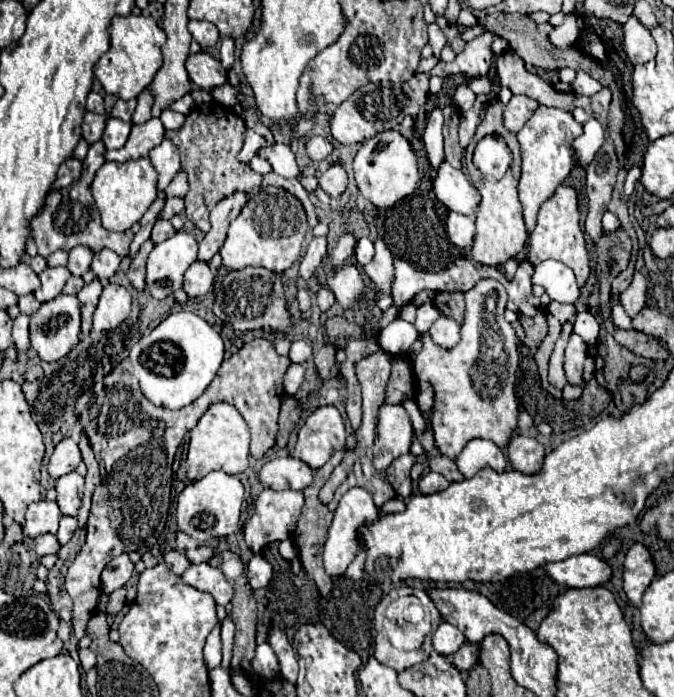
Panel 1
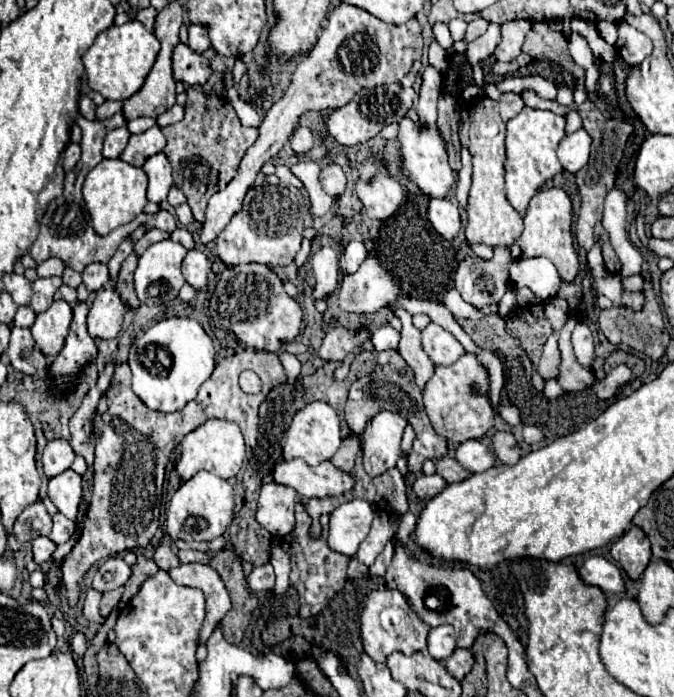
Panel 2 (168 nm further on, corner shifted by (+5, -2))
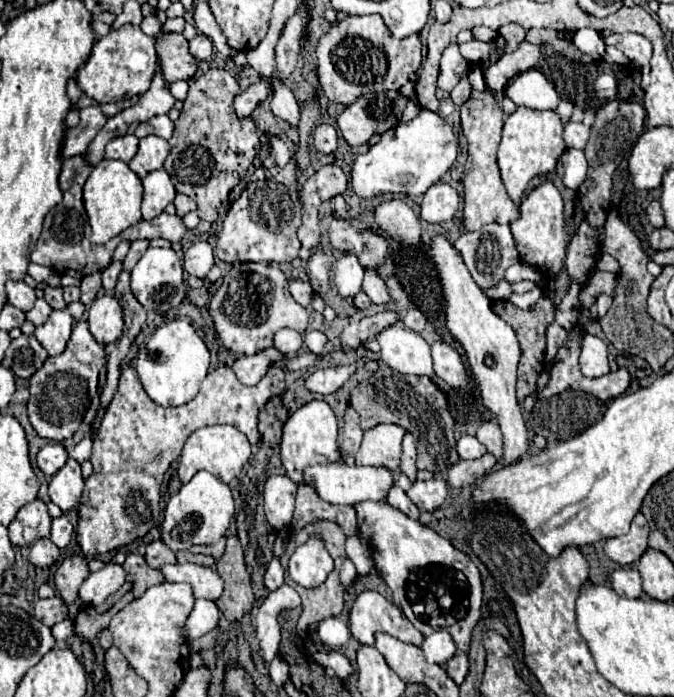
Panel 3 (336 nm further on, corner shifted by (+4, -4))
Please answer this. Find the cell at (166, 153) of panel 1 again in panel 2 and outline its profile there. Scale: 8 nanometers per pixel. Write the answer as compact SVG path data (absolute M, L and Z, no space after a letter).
M164 153L152 155L144 163L144 173L148 175L148 201L162 203L172 187L172 167Z

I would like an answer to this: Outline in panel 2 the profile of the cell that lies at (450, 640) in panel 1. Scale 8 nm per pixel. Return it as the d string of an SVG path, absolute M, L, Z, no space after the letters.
M440 625L430 629L428 633L428 653L436 659L436 661L444 661L452 655L452 651L456 649L456 633L452 625Z

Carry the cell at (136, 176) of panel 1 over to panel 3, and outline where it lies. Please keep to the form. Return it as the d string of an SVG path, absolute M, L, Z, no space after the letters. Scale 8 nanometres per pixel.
M103 159L99 165L95 165L83 187L83 201L93 229L91 237L93 243L107 243L111 237L135 225L141 219L141 197L143 197L141 179L129 169L125 161Z

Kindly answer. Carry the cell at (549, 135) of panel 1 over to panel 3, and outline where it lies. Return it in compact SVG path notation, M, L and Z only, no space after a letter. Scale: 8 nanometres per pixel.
M517 107L517 111L505 119L503 139L497 157L503 185L515 205L521 203L533 177L555 171L561 153L567 149L561 133L563 133L563 121L555 111L535 111L527 107Z

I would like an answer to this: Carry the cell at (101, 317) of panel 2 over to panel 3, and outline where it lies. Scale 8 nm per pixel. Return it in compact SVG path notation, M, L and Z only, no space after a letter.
M109 293L99 295L89 309L87 323L97 343L107 345L107 343L117 341L123 331L123 311L121 311L119 301Z

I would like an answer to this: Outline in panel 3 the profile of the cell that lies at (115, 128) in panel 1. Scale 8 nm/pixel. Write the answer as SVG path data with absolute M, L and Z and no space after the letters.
M135 135L115 137L105 147L105 159L119 159L119 161L129 163L133 159L133 155L137 153L137 143L139 143L139 139Z

